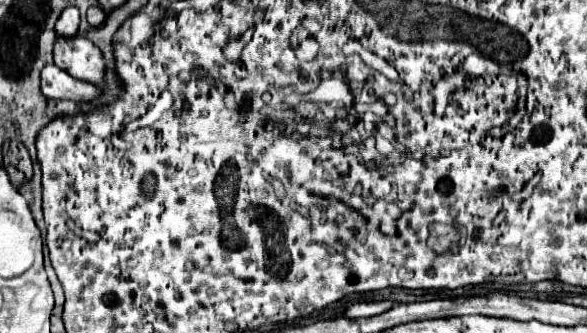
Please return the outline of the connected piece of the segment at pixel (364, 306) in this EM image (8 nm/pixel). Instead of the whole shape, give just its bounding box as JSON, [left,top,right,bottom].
[346,301,392,317]

